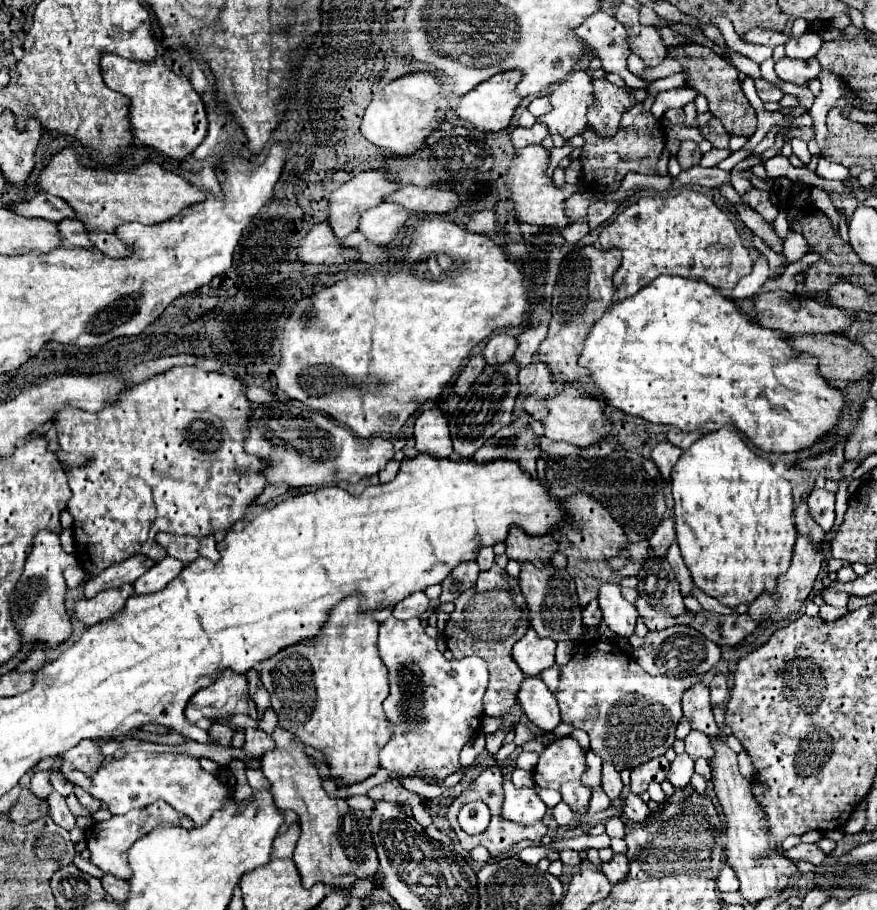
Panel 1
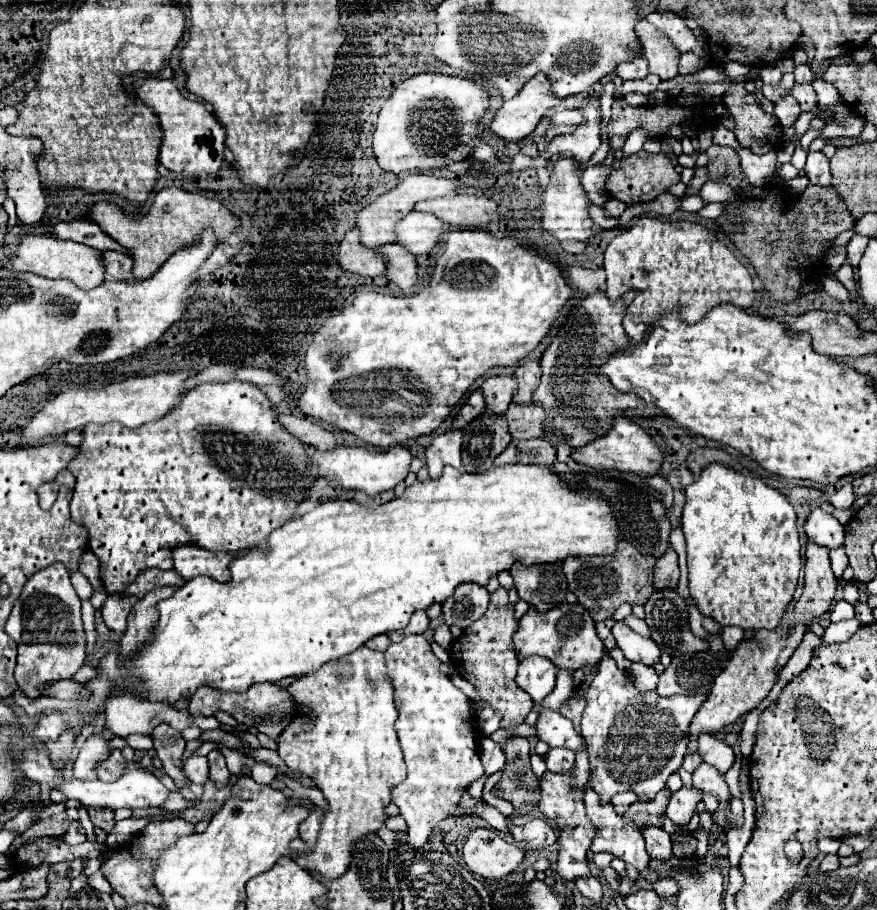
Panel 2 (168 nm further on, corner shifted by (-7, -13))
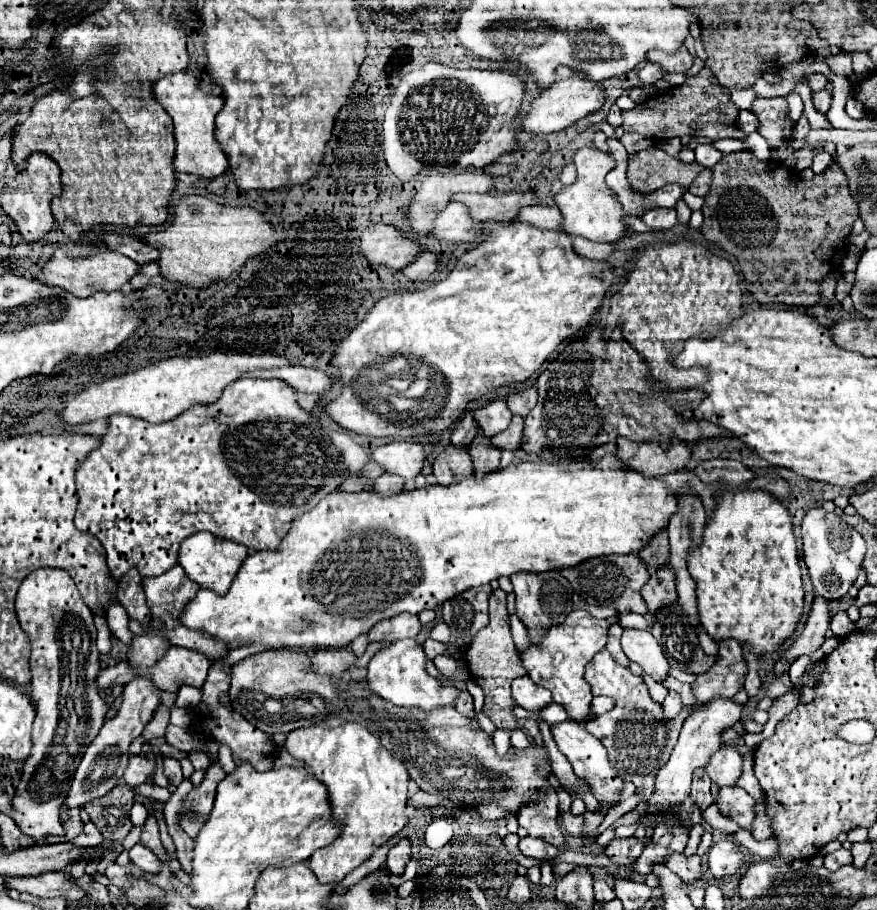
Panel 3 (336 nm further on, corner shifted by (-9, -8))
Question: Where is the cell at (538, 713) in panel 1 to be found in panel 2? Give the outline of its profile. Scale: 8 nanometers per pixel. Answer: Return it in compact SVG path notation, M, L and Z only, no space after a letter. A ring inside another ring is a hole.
M550 708L540 710L538 722L536 722L536 734L548 746L562 746L562 748L570 748L574 752L584 746L584 740L574 730L572 722L568 718L564 718L560 712L554 712Z

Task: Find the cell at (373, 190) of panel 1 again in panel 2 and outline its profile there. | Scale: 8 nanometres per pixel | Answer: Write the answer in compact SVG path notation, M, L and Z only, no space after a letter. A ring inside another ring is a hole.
M410 174L410 176L406 176L396 188L392 188L390 192L378 196L376 200L372 200L370 204L366 204L356 214L356 228L360 230L360 244L368 246L368 248L376 248L376 246L394 242L394 222L398 222L404 214L410 214L416 202L454 194L456 186L458 186L456 180L434 178L434 176L424 176L424 174Z

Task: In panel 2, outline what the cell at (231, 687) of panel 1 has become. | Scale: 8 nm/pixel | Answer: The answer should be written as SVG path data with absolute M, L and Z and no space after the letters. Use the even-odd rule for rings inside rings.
M252 684L248 688L248 692L244 692L244 694L236 694L236 692L216 694L216 690L204 688L192 696L192 700L188 704L188 712L190 714L202 714L202 716L214 716L216 712L228 712L236 720L240 720L248 726L256 726L262 734L276 740L280 736L280 732L284 730L284 726L294 716L294 702L292 702L292 698L288 698L286 690L280 690L274 684Z

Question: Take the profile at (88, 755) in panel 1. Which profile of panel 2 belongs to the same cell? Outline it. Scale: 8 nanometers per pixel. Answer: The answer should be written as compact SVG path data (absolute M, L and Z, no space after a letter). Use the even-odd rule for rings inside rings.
M110 750L110 756L102 762L98 762L94 766L94 772L102 782L112 782L112 780L120 778L120 774L124 772L124 766L126 766L126 762L124 762L120 750Z

